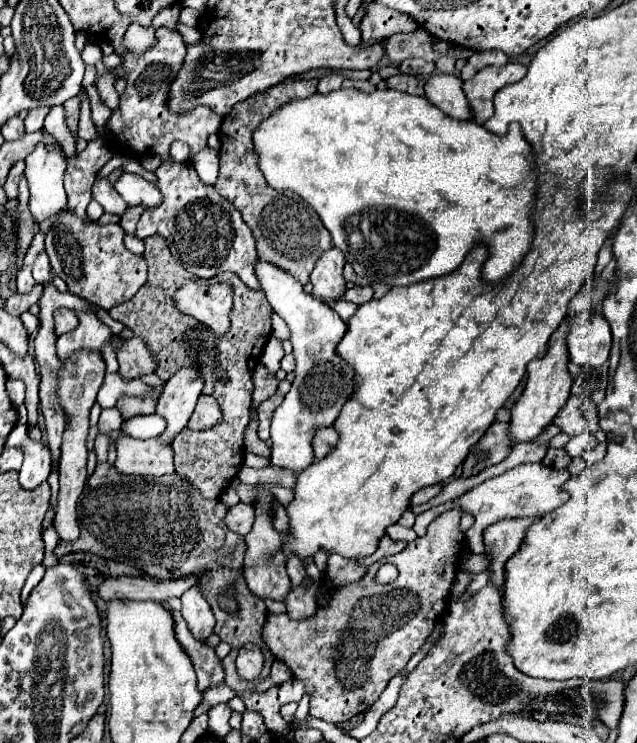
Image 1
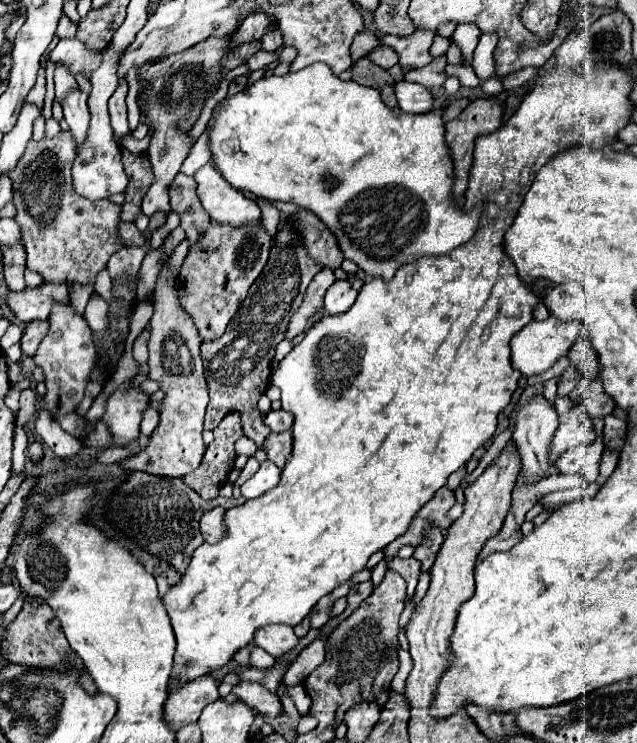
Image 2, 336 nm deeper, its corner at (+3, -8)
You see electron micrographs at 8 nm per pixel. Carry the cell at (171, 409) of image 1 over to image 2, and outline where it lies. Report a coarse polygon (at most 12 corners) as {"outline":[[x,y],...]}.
{"outline":[[210,222],[188,248],[180,304],[220,338],[268,262],[270,234]]}

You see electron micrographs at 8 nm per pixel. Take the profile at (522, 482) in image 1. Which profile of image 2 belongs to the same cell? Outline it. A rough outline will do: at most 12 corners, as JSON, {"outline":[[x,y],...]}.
{"outline":[[604,444],[570,448],[558,460],[560,474],[598,478]]}

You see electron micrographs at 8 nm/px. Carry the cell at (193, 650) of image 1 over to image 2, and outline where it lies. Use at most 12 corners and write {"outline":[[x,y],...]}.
{"outline":[[240,682],[232,692],[258,714],[284,714],[280,698],[262,684]]}

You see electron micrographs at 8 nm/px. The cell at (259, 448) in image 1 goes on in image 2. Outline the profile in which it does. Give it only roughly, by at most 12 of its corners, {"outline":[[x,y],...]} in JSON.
{"outline":[[282,220],[268,264],[220,338],[202,344],[204,430],[238,412],[258,448],[256,402],[274,348],[320,270]]}

